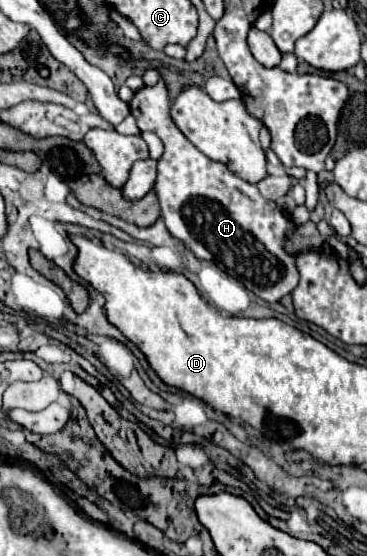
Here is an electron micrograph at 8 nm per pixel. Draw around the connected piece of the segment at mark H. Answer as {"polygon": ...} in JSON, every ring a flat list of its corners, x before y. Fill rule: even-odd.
{"polygon":[[164,79,154,87,138,89,130,101,130,113,136,117,138,127,156,133,164,143,152,189,158,195,168,231,184,241,198,259,212,261,228,275,234,275,234,279,240,279,260,299,268,303,280,301,298,285,296,255,288,255,284,249,286,235,294,229,294,223,274,203,266,201,256,185,240,179,224,163,212,161,198,151,170,119,170,105]]}

